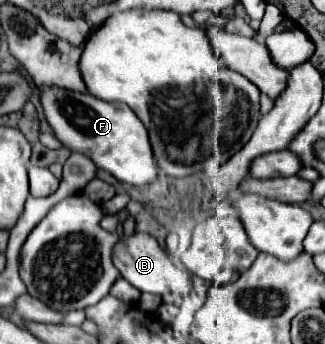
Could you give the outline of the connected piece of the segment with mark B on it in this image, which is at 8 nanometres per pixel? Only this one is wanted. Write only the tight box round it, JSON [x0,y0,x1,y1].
[115,233,193,299]

